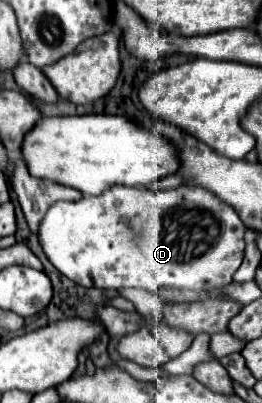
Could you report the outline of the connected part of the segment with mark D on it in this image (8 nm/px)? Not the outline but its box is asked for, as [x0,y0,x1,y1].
[39,186,245,292]

